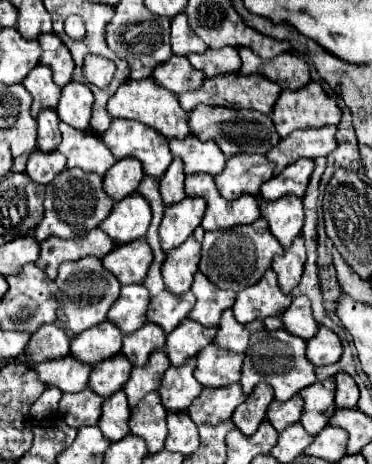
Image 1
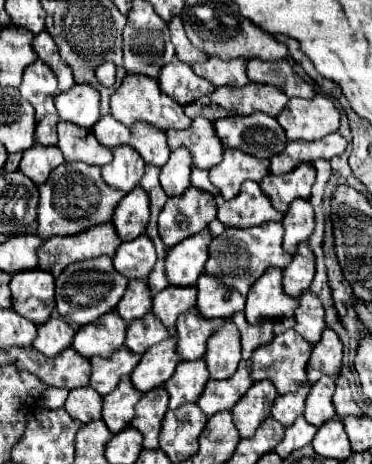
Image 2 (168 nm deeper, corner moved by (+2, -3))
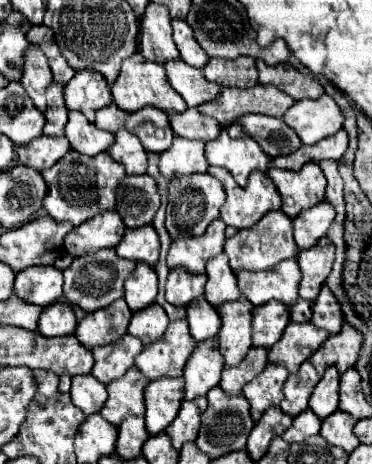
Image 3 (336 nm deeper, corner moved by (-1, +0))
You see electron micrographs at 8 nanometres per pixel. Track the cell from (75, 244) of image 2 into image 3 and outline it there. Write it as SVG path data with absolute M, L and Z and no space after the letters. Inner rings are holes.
M100 212L100 216L94 216L88 224L76 226L64 238L64 248L72 256L96 254L102 248L114 248L122 240L124 232L124 222L116 212Z

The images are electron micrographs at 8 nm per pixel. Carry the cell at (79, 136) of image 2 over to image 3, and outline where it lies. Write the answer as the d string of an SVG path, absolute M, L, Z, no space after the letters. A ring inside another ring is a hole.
M68 112L66 138L70 140L72 150L86 154L86 156L96 156L110 148L114 134L96 128L92 122L84 120L80 112Z

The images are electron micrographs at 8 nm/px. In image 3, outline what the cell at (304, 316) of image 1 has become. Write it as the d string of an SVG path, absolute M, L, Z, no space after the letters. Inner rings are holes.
M328 286L320 290L320 296L314 300L314 310L312 310L312 324L318 328L324 328L332 334L340 332L344 324L344 312L336 296L330 292Z

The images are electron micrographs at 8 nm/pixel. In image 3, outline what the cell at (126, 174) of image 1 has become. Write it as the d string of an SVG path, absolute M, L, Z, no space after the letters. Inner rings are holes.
M126 128L116 132L114 144L108 148L108 154L124 164L126 174L144 174L148 166L148 152L142 148L142 144L132 136Z

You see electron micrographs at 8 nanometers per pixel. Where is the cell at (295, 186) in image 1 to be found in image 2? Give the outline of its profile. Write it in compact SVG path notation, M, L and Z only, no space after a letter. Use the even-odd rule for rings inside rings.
M305 163L301 167L295 167L289 173L283 173L283 175L269 173L261 181L261 189L269 197L271 205L277 211L285 213L293 199L299 199L299 197L309 199L313 181L315 181L315 167Z

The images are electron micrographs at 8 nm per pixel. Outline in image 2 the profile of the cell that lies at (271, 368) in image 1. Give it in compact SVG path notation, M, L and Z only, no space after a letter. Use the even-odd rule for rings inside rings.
M287 329L281 335L275 335L271 343L257 347L249 359L249 373L253 381L269 379L277 387L279 395L285 393L295 393L299 387L307 383L307 361L309 361L309 351L311 345L293 329Z

